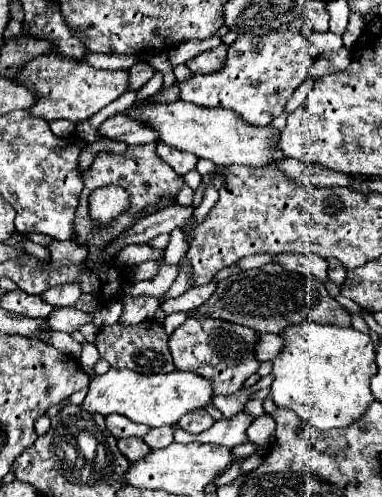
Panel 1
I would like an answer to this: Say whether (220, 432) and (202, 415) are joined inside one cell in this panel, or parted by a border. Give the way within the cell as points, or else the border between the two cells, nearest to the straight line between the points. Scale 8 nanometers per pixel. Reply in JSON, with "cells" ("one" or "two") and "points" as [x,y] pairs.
{"cells":"two","points":[[177,425],[186,432],[192,434],[201,434],[204,433],[206,430],[209,430],[214,425],[215,422]]}

